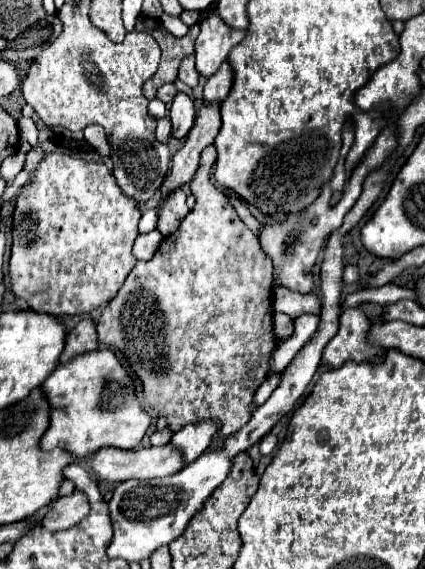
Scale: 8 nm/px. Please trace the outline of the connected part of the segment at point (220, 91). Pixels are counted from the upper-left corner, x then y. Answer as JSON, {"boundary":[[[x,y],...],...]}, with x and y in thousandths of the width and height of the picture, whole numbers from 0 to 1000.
{"boundary":[[[529,105],[520,112],[520,120],[511,123],[511,130],[492,134],[482,144],[482,162],[478,162],[478,176],[482,179],[501,179],[501,176],[529,176],[539,158],[548,148],[548,123],[539,116],[539,109]]]}

